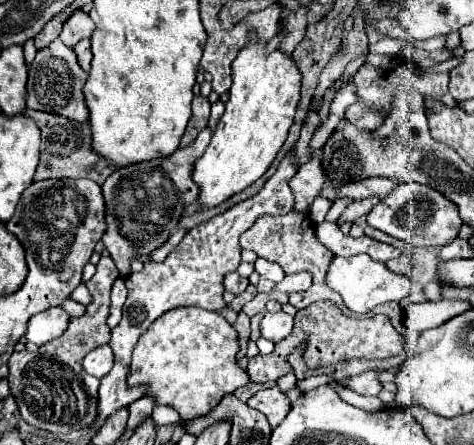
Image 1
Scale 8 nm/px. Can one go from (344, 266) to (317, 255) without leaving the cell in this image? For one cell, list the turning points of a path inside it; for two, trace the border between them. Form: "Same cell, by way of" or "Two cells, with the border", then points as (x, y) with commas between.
Two cells, with the border (335, 256), (328, 269), (326, 283), (342, 296), (348, 309)

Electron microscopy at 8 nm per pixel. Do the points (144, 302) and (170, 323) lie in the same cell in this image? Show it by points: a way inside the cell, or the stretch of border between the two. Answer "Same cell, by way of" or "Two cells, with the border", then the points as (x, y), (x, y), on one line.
Two cells, with the border (136, 347), (140, 337), (151, 327), (153, 322), (156, 322), (156, 319), (166, 314), (166, 311), (181, 306), (206, 307)

